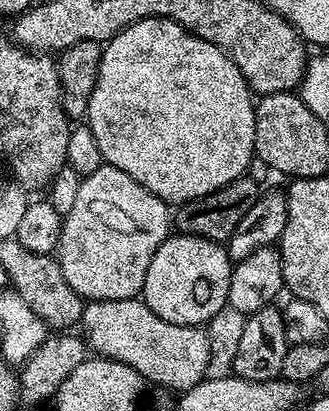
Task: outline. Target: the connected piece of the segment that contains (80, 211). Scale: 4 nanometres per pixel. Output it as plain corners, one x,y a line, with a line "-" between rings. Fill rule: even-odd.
101,166
97,173
82,176
80,183
71,208
63,215
57,252
67,283
87,301
138,298
153,253
157,253
173,227
168,204
116,167

